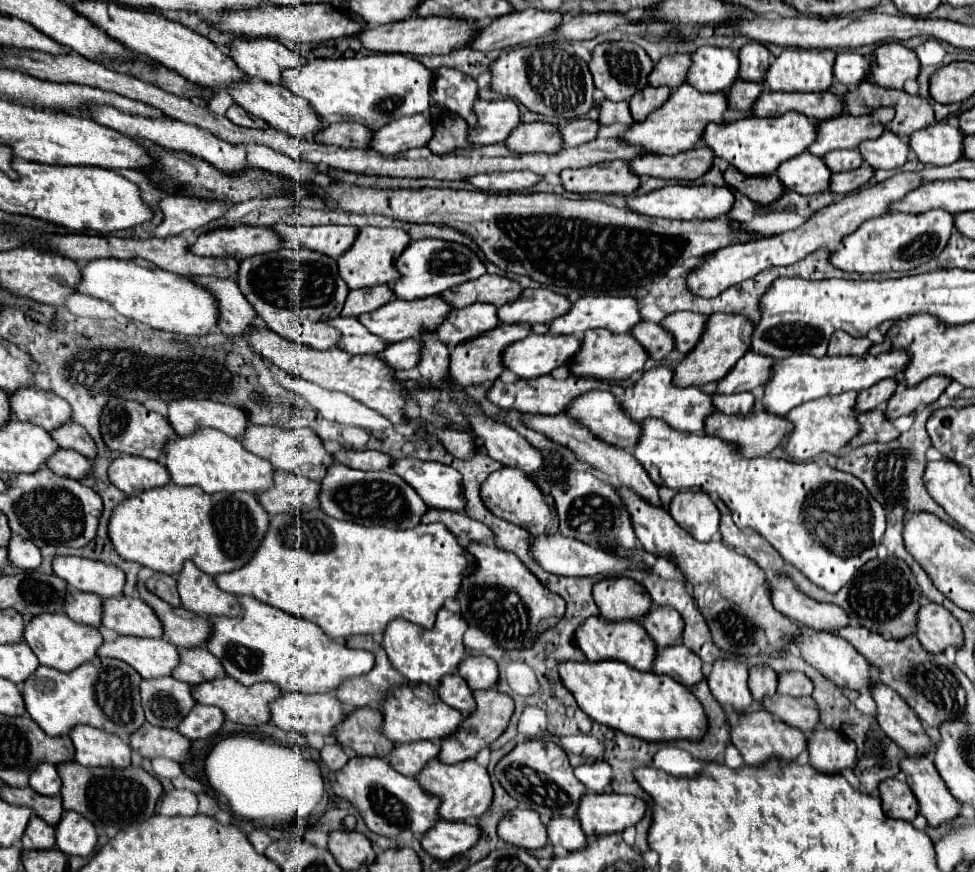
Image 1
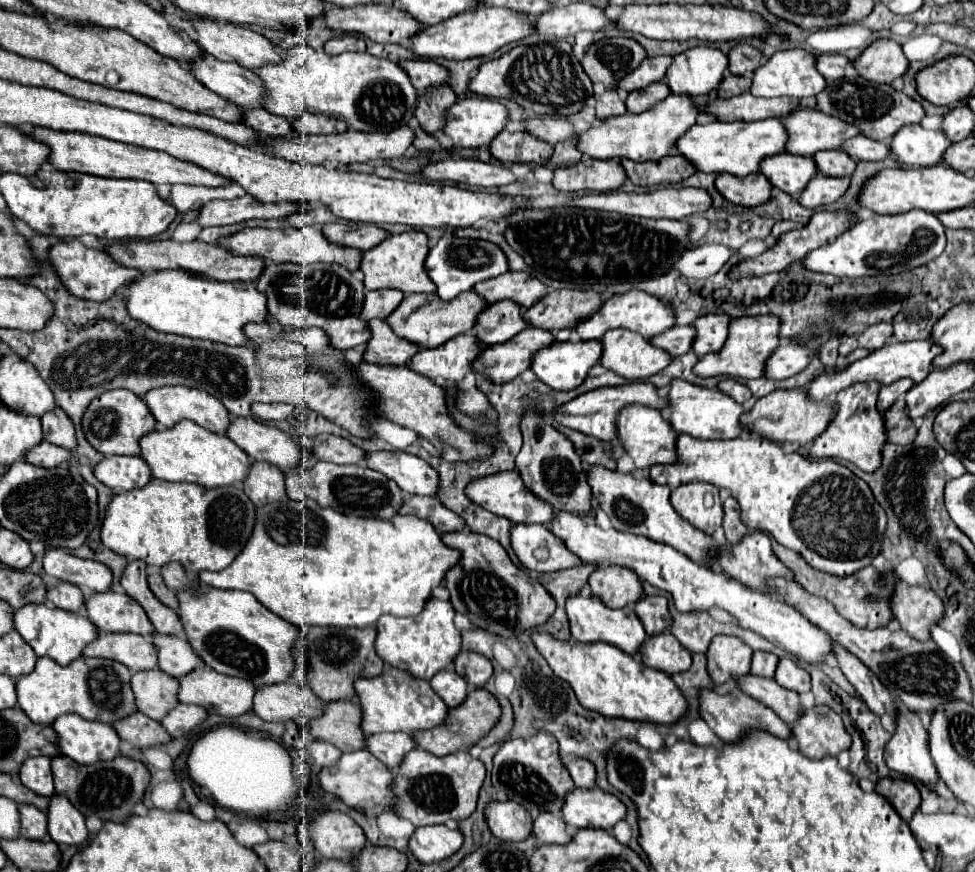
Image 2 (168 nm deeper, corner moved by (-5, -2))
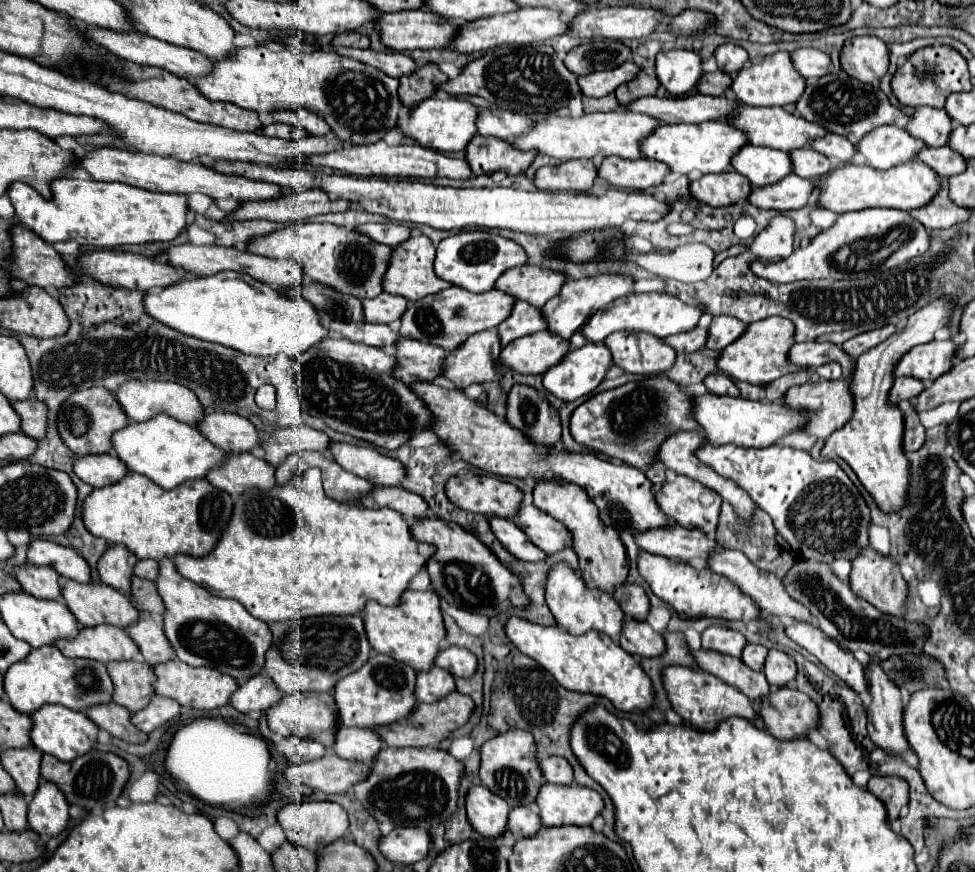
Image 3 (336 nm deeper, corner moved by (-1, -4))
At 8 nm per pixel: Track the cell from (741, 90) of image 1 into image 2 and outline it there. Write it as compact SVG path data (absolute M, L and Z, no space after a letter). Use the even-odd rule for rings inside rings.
M727 74L719 88L717 88L717 94L721 98L731 98L731 96L737 96L737 94L743 94L745 90L749 90L751 86L751 80L745 78L745 76L733 76L733 74Z

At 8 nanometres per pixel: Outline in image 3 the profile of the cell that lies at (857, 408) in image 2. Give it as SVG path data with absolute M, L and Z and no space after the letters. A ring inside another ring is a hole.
M935 300L927 308L921 308L913 316L909 316L907 326L887 338L887 342L867 350L857 358L857 370L849 382L849 390L853 394L855 404L853 416L843 428L835 430L835 434L827 438L821 450L821 456L825 458L843 458L853 468L857 478L863 482L863 486L875 498L877 506L883 512L893 512L903 506L905 492L909 486L909 460L903 452L903 414L897 406L891 406L887 402L889 388L893 384L893 368L907 350L933 340L935 330L947 324L949 314L951 300Z

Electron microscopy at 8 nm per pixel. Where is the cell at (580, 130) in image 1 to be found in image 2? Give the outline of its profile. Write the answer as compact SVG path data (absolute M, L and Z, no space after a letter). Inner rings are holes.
M551 116L523 120L521 128L525 132L549 142L549 144L557 144L557 142L563 142L563 140L569 140L569 138L575 136L573 126L567 120L555 120Z

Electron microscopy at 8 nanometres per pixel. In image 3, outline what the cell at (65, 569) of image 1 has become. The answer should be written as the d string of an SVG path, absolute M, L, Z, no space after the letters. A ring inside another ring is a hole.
M33 540L27 552L27 560L35 566L53 566L63 578L91 582L89 564L73 548L59 546L51 540Z

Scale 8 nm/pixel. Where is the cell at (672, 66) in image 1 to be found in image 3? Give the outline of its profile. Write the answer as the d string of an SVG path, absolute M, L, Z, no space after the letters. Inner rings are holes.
M627 60L625 64L621 64L615 70L607 70L607 72L593 72L587 76L577 78L581 92L585 96L591 98L603 98L611 92L615 92L619 86L631 82L637 74L641 72L641 66L637 66L633 60Z

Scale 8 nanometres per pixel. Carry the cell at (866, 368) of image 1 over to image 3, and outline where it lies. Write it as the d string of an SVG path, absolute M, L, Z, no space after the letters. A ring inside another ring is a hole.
M931 340L927 344L911 348L895 366L895 378L913 376L925 384L931 384L935 378L945 374L951 368L951 360L955 358L955 342L953 340Z

